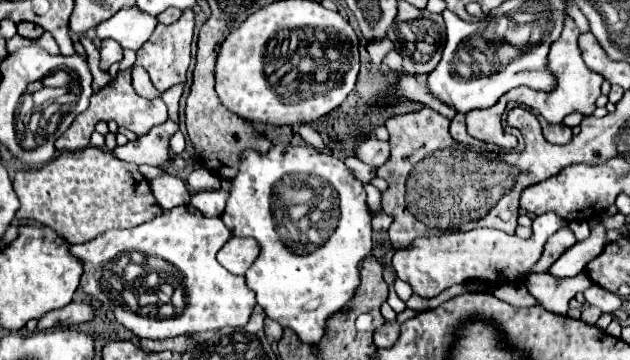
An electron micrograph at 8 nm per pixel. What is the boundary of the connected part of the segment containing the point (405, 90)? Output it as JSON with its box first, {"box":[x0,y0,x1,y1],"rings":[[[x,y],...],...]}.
{"box":[396,72,456,120],"rings":[[[406,72],[402,74],[402,78],[400,78],[400,88],[398,88],[396,94],[398,94],[398,96],[406,96],[408,100],[414,100],[414,102],[422,102],[422,104],[434,108],[436,112],[440,112],[442,116],[446,116],[448,120],[452,120],[452,118],[456,116],[456,112],[454,112],[452,108],[448,108],[448,106],[446,106],[444,102],[440,102],[438,98],[434,98],[422,84],[418,84],[412,74],[406,74]]]}

